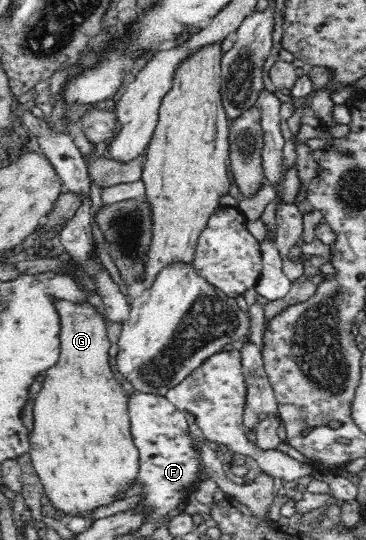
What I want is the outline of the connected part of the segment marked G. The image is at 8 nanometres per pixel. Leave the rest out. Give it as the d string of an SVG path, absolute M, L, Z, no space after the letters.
M52 297L52 303L55 304L58 318L60 318L60 355L58 355L56 365L54 367L48 367L46 373L44 373L42 387L40 387L40 391L33 398L33 429L28 433L28 453L30 454L32 465L41 479L41 483L44 485L45 495L50 498L55 509L64 512L66 516L80 516L85 518L90 517L90 513L96 507L113 503L116 495L124 493L128 487L133 485L134 479L138 475L140 460L138 450L132 441L132 434L130 434L130 418L128 417L128 408L126 405L127 394L114 376L108 362L110 341L106 332L108 324L105 321L106 319L104 319L104 313L98 311L98 308L90 304L86 299L82 299L82 301L66 301L65 299Z

